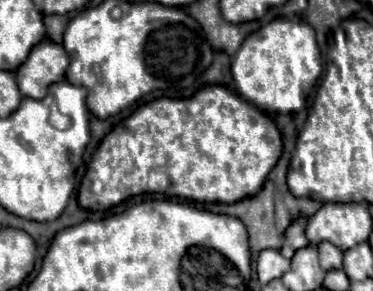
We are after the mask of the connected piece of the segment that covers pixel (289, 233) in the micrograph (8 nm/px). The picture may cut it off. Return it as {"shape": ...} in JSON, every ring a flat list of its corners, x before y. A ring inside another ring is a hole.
{"shape":[[298,217,298,219,294,219,294,221,290,223,290,227,284,231,284,243,282,243,282,249,280,249,280,253,282,253,284,257,290,259,298,249,310,245,310,241,306,239,306,233,304,233,306,223,308,223,308,217]]}

